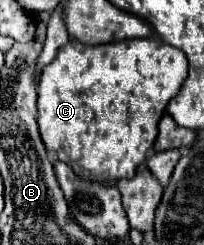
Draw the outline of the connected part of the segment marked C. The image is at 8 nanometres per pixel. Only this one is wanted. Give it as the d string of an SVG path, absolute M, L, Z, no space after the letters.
M158 36L120 40L108 44L80 44L70 40L52 64L48 64L38 82L38 126L46 150L66 162L74 174L88 182L120 180L136 176L136 168L146 160L158 136L158 122L170 98L174 98L186 78L188 60L184 52L164 44Z

